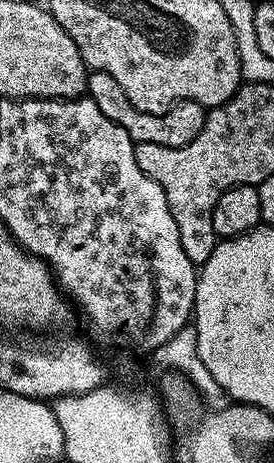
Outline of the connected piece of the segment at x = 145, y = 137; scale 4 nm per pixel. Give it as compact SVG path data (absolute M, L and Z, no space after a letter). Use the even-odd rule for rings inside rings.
M91 71L88 74L86 94L95 102L97 109L101 109L105 117L109 117L109 121L121 125L121 129L129 133L134 143L184 147L189 145L189 141L193 141L193 137L197 137L197 133L201 133L201 125L205 125L207 116L207 111L203 106L194 103L192 99L173 104L164 115L145 113L132 105L129 97L125 97L121 85L117 85L117 81L113 81L113 77L109 77L109 73L104 71Z

